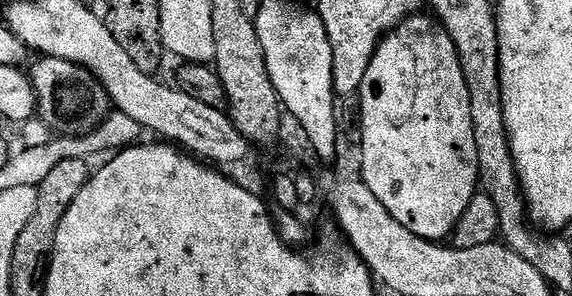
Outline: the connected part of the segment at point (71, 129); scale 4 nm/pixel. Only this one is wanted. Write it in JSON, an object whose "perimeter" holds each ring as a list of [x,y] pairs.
{"perimeter":[[[43,56],[31,63],[30,77],[36,90],[38,116],[52,129],[53,135],[83,135],[94,132],[113,109],[106,88],[86,68],[61,58]]]}

